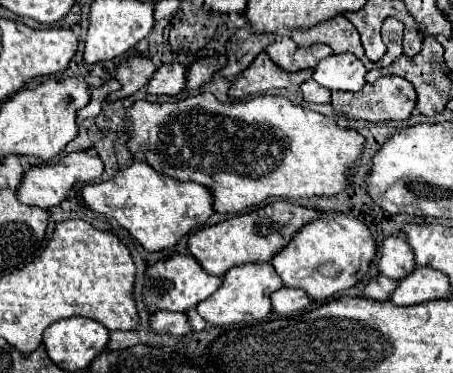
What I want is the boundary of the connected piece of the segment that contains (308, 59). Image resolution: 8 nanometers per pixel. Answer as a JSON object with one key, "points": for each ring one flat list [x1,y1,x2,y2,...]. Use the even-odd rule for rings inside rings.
{"points":[[285,33,283,37,279,37,277,41,273,41,267,49,265,49,267,53,269,53,269,57,279,65,279,67,283,67,283,69,287,69,287,71,301,71,301,69,315,69,315,65,323,59,323,57,329,57,333,51,331,51,331,47,327,47,327,45,311,45,311,47,299,47,299,45,295,45,295,41]]}

